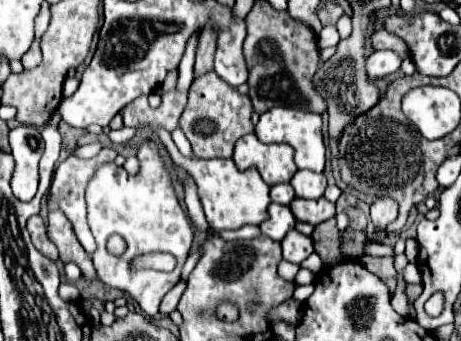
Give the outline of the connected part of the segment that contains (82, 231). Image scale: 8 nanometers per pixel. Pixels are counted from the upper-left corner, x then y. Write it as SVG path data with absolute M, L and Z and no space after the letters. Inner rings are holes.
M104 147L96 157L92 157L92 159L80 159L80 157L76 157L76 155L72 153L66 161L62 161L62 163L58 165L56 175L54 175L54 183L52 183L52 189L50 189L50 195L48 195L48 211L58 209L58 211L62 211L62 213L68 217L68 221L72 223L74 233L76 233L76 237L78 237L78 241L80 241L80 245L84 247L86 253L94 253L94 251L96 251L96 241L94 241L94 237L92 237L92 233L90 233L90 229L88 229L88 223L86 223L84 189L86 189L88 179L94 175L94 169L96 169L100 163L104 163L104 161L114 161L116 155L118 155L118 153L116 153L114 149L106 149L106 147Z

